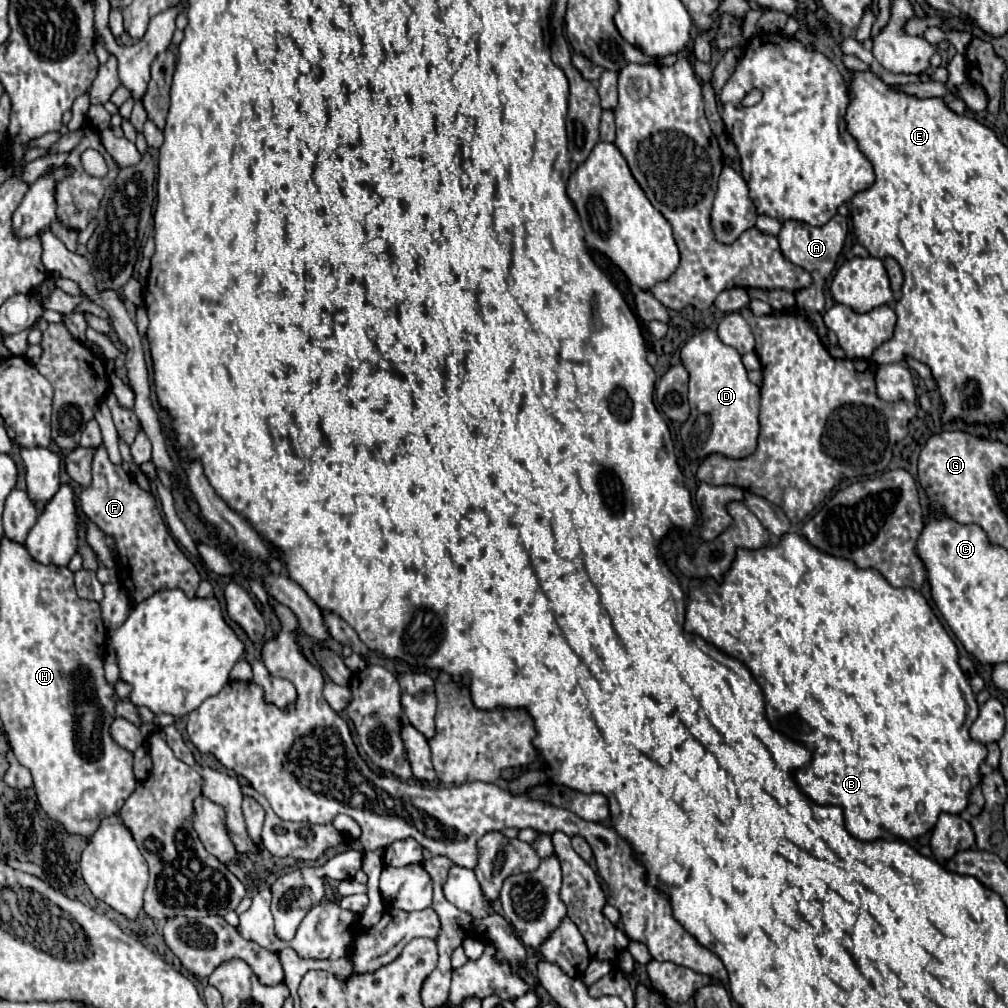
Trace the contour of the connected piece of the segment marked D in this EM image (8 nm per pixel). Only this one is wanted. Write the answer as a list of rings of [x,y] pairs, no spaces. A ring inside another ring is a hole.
[[[704,330],[682,348],[682,364],[690,374],[690,418],[680,426],[684,452],[692,460],[704,460],[710,454],[742,458],[754,454],[758,446],[758,408],[760,388],[748,380],[740,354],[722,344],[716,332]]]

